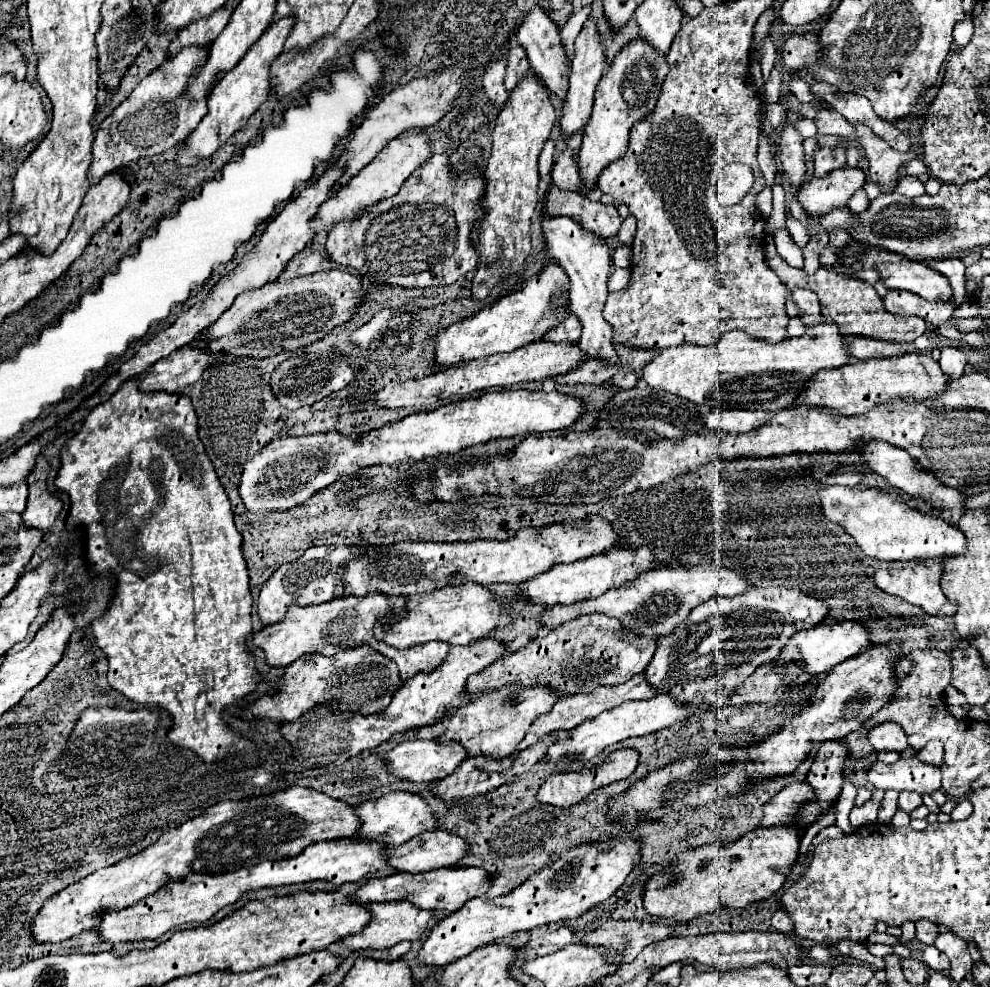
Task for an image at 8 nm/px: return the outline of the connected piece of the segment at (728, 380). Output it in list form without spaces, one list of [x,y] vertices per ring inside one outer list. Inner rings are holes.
[[[817,323],[809,327],[803,337],[791,337],[779,345],[751,341],[747,333],[731,331],[721,337],[717,347],[681,345],[661,351],[641,369],[639,379],[653,389],[663,389],[665,393],[711,409],[737,407],[781,411],[795,405],[797,393],[819,369],[833,369],[851,361],[847,355],[849,341],[851,339],[841,337],[831,323]]]

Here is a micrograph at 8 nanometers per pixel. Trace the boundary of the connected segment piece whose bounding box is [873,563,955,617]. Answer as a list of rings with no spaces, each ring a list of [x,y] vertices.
[[[915,563],[903,569],[877,569],[873,575],[875,585],[887,595],[899,597],[905,603],[921,607],[929,615],[953,615],[955,605],[947,601],[939,587],[941,565]]]

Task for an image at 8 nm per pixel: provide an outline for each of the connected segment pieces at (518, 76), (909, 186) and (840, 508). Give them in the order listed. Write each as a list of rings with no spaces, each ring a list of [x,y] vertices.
[[[513,45],[507,53],[507,73],[505,73],[505,89],[511,91],[527,73],[531,73],[531,65],[527,61],[525,49],[521,45]]]
[[[905,175],[903,179],[899,179],[899,185],[895,191],[905,197],[919,197],[919,195],[925,195],[925,185],[917,177]]]
[[[821,487],[817,491],[823,515],[845,529],[865,555],[877,561],[925,561],[957,555],[965,549],[967,541],[957,527],[947,525],[943,519],[923,515],[901,501],[897,493],[879,491],[873,487]]]

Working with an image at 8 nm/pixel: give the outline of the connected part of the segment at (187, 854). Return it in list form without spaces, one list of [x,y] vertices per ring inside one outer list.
[[[299,785],[271,795],[221,801],[183,823],[179,829],[167,831],[165,837],[151,845],[151,849],[99,869],[49,897],[33,917],[29,931],[35,943],[59,943],[99,925],[99,913],[103,909],[133,905],[155,893],[155,889],[159,889],[167,879],[183,879],[187,873],[195,871],[227,873],[269,859],[293,857],[317,841],[353,837],[355,829],[359,829],[359,819],[351,805]]]

